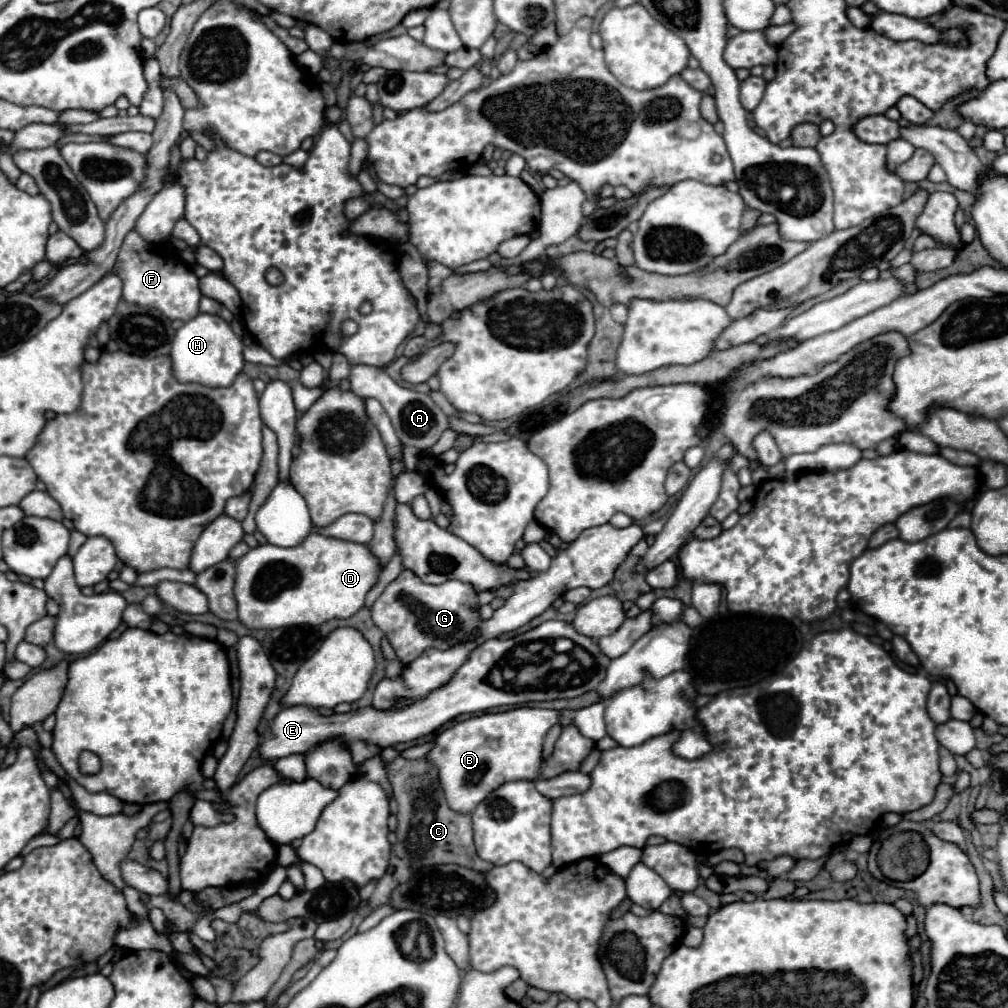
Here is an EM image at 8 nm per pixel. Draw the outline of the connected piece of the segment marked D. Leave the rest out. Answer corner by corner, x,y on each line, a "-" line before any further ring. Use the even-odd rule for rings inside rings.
311,532
299,546
281,548
273,544
259,544
251,548
245,556
241,556
235,564
235,600
239,610
239,622
247,628
275,630
291,626
317,626
333,620
333,618
349,618
359,608
363,608
365,594
377,582
379,566
375,566
375,558
371,558
371,550
363,544
343,542
337,538
327,538

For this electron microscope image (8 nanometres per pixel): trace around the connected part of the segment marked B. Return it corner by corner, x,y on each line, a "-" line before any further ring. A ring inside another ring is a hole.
515,708
457,722
437,734
429,758
439,766
439,782
455,812
471,812
493,790
511,780
535,780
541,768
541,748
551,726
559,724
561,710

